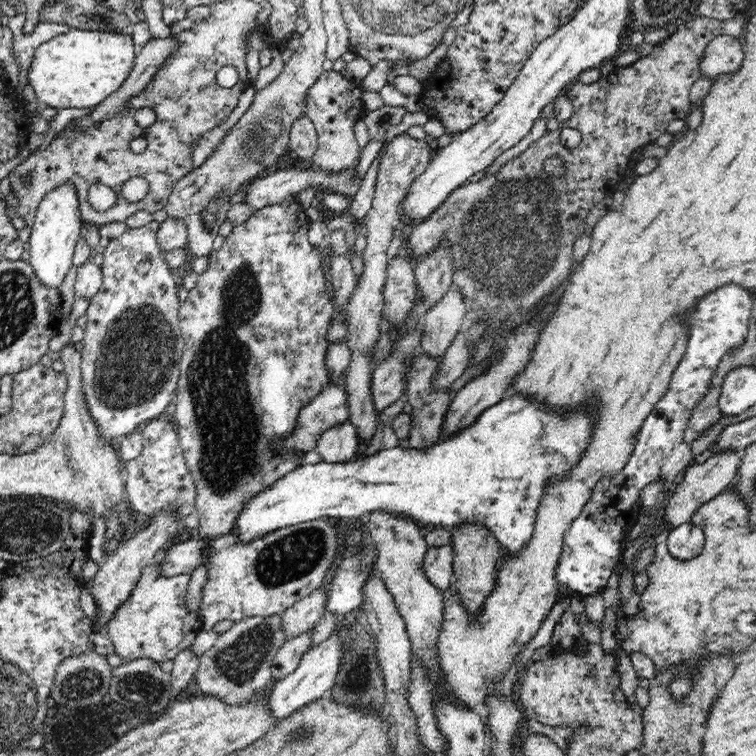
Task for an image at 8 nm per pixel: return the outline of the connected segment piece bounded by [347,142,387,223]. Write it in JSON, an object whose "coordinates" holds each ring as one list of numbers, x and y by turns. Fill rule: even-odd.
{"coordinates":[[387,142,382,146,380,152,378,152,378,156,372,161,372,164,370,164,370,168,368,168,368,172,365,174,359,189,348,201,349,207,347,211,356,223,361,223,362,219,368,214,368,210,372,208,372,201,375,196,377,170,379,168,380,158,384,156,386,146]]}

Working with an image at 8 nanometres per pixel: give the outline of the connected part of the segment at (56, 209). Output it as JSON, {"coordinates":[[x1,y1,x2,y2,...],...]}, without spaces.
{"coordinates":[[70,181,62,183,46,193,36,210,36,218,30,225,30,258,36,276,46,286,59,288,72,266,72,255,76,242,81,238,82,222,76,187]]}

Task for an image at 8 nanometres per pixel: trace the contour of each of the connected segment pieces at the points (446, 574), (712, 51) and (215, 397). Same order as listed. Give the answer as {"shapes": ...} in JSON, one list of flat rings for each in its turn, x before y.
{"shapes":[[[452,544,440,547,430,547,423,560,423,571,428,580,440,590,446,590,452,582]],[[719,34,708,41,703,55,699,64,702,77,714,82,720,76,735,74,744,60,742,39]],[[290,195,281,204,274,204,272,207,265,207,254,211,252,217,246,222,233,225,229,236,225,238,219,250,211,251,209,254,206,271,199,274,195,287,188,293,185,301,181,302,179,308,179,323,181,326,182,338,185,342,184,352,179,362,180,376,174,394,175,414,172,417,177,426,178,439,183,451,185,464,194,480,196,486,195,510,198,511,198,528,194,536,198,540,216,539,228,532,234,526,240,511,251,501,252,497,261,493,264,489,274,486,280,478,286,477,292,470,298,468,302,462,302,455,276,455,272,451,272,442,278,438,288,438,298,422,300,410,308,405,312,399,330,382,329,372,325,366,327,349,327,332,331,324,331,318,335,313,333,296,326,287,326,278,322,269,323,256,320,249,312,246,307,237,307,230,311,224,310,219,298,200,298,197]]]}

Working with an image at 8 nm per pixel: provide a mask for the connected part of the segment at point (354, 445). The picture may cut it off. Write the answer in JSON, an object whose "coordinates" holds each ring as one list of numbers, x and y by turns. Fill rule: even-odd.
{"coordinates":[[346,422,328,428,318,440,317,451,324,462,344,463,355,458,359,445,356,426]]}

